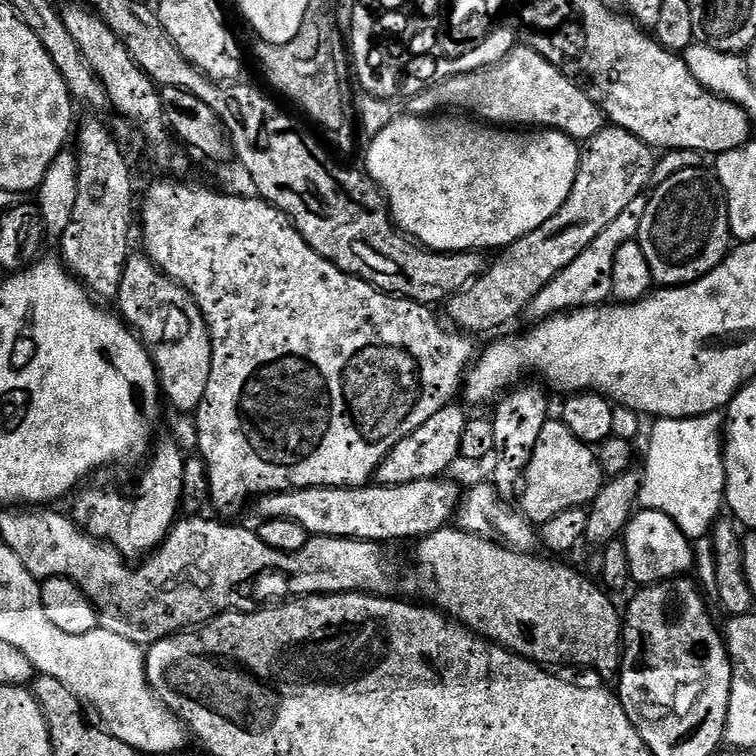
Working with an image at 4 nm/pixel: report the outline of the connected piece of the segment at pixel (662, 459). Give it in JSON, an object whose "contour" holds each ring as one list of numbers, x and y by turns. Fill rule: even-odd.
{"contour":[[711,412,705,416,691,416,677,420,657,419,648,436,648,457,642,467,640,481,640,498,638,501,641,509,649,508,655,512,666,514,676,523,683,536,693,542,707,537,711,533,722,509,725,507,724,499,724,445,722,433,726,428,726,420,720,412]]}

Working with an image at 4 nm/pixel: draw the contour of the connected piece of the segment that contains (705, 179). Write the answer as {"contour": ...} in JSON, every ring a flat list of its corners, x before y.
{"contour":[[684,168,654,188,640,216,638,235,652,279,665,288,693,284,718,267,730,251,734,237,728,221,728,201,713,173,700,168]]}

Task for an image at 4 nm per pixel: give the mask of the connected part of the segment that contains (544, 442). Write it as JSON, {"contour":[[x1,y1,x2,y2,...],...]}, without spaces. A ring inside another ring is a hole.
{"contour":[[549,418,546,426,542,426,538,446,534,446,534,454,524,471,522,491,518,496,519,511,533,525,545,524,550,522,550,518,554,518,554,514,562,514,562,510,591,505,592,499,600,493,605,479,597,449,574,438,563,420]]}

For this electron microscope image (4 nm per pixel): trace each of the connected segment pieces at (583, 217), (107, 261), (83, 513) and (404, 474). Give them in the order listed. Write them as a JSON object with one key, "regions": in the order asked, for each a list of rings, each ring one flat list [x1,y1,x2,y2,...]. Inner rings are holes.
{"regions":[[[606,126,598,134,594,134,591,140,583,145,570,198,562,202,558,214,542,222,538,230,530,230,530,234,508,245,497,255,500,257,493,264,491,261,487,265,486,271,477,280,473,280,468,287,451,296,446,301,449,316,447,319,465,334,477,334,476,332,492,332,495,328,504,328,511,320,518,319,528,307,531,309,544,287,558,274,562,274,562,270,566,270,566,266,570,266,570,262,574,262,574,258,578,258,578,254,582,254,582,250,586,250,590,242,609,231,613,227,612,223,639,198,640,191,649,187,648,179,656,172,656,156,657,153,647,144,643,144,634,134,621,128]],[[88,120,81,128,79,125,78,136,79,132,78,202,74,202,72,220,59,237,59,255,68,271,93,297,101,301,115,301,120,295,122,272,126,270,130,255,128,239,132,236,132,168,119,142,102,121]],[[168,440,157,448,155,445,154,455,147,464,148,469,141,474,133,496,127,496,124,492,111,492,108,488,85,487,75,497,77,500,70,509,72,520,81,530,95,540,111,544,129,562,143,561,164,543,181,515,182,501,186,495,184,452,174,441]],[[453,402,446,405,434,418,422,422,414,434,402,438,398,446,380,463,374,480,377,485,406,486,410,482,434,480,445,475,444,472,452,463,460,460,460,447,462,436,468,426,469,413,466,414,459,408,459,403]]]}

